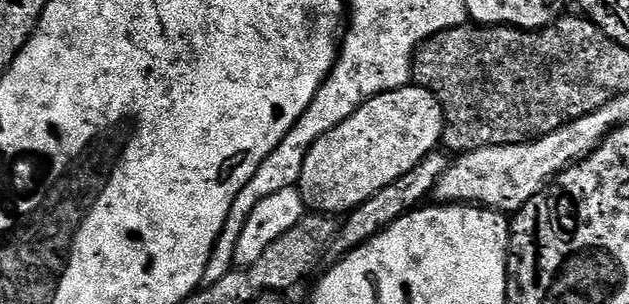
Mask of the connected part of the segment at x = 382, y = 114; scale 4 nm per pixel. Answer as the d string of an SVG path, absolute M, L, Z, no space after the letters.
M410 84L398 90L388 90L367 100L343 124L331 128L307 152L303 160L303 172L299 189L301 199L310 211L345 216L356 206L362 206L371 196L375 196L387 184L395 184L403 172L411 172L428 154L434 153L442 145L441 133L445 127L445 113L437 95L424 86Z

